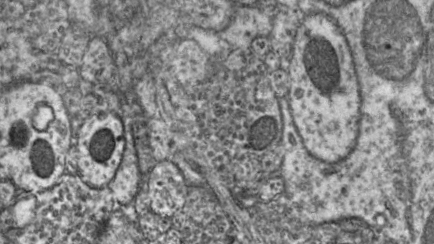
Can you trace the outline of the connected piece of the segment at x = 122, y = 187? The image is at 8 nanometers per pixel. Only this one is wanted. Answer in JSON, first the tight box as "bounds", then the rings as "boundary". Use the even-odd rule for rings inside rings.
{"bounds":[107,107,141,204],"boundary":[[[120,107],[120,119],[122,121],[123,130],[124,130],[123,152],[120,158],[119,165],[117,167],[117,170],[115,172],[115,175],[113,179],[108,183],[107,187],[111,190],[116,204],[129,204],[134,200],[134,197],[136,196],[136,194],[141,188],[141,174],[139,172],[138,162],[135,155],[135,144],[134,144],[134,139],[132,135],[133,119],[128,119],[128,115],[125,112],[121,112],[121,107]]]}

